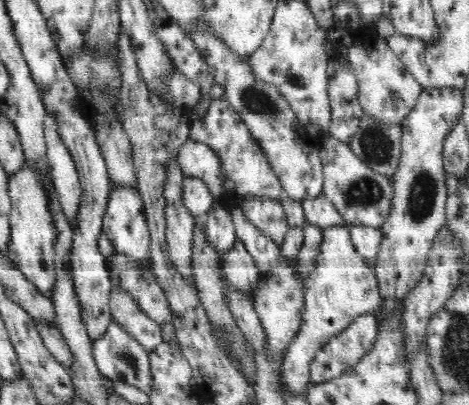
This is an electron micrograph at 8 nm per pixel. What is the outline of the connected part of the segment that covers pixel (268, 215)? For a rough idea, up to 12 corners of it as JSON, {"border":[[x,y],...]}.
{"border":[[253,198],[245,218],[279,247],[291,227],[283,203]]}

